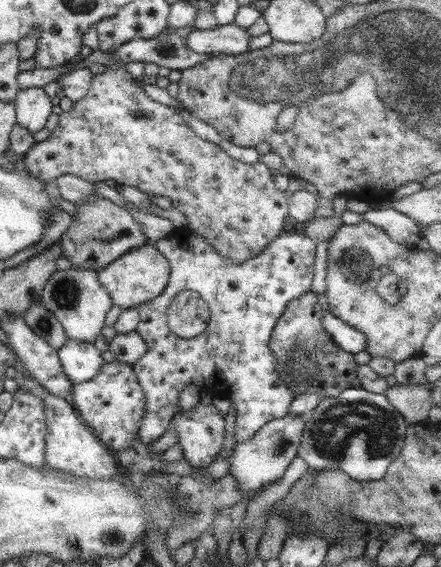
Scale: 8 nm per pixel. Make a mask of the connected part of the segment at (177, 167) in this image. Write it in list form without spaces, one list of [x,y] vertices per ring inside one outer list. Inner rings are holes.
[[[109,59],[104,66],[106,71],[102,74],[93,76],[91,80],[91,88],[87,95],[80,101],[74,103],[71,112],[63,112],[59,116],[58,125],[53,128],[51,134],[44,141],[35,143],[24,156],[24,166],[33,176],[42,178],[47,182],[55,182],[56,178],[66,174],[79,176],[89,182],[99,182],[104,180],[114,180],[119,185],[136,186],[139,190],[146,192],[148,195],[165,196],[169,198],[173,204],[183,215],[186,216],[187,225],[185,228],[191,229],[194,233],[206,238],[215,250],[224,258],[225,261],[232,263],[240,263],[248,258],[253,258],[259,254],[275,237],[283,234],[283,230],[287,230],[287,218],[291,218],[289,202],[287,194],[283,190],[279,190],[279,186],[275,186],[275,175],[262,163],[256,162],[247,164],[240,162],[227,154],[227,150],[223,150],[223,146],[215,145],[207,140],[203,140],[197,132],[195,132],[189,123],[178,113],[177,109],[163,104],[157,104],[155,100],[147,97],[145,90],[135,85],[133,73],[129,73],[129,64],[121,62],[119,59]]]

